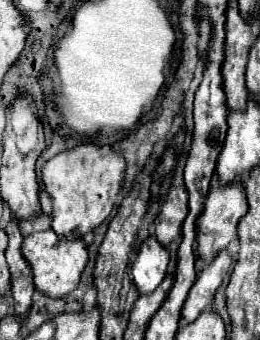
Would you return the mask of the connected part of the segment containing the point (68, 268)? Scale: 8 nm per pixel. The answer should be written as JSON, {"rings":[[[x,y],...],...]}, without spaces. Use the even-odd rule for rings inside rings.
{"rings":[[[51,229],[27,235],[23,241],[23,255],[33,269],[35,289],[49,295],[51,299],[63,299],[65,295],[73,293],[89,261],[87,245],[83,239],[59,239],[59,235],[55,235]]]}

